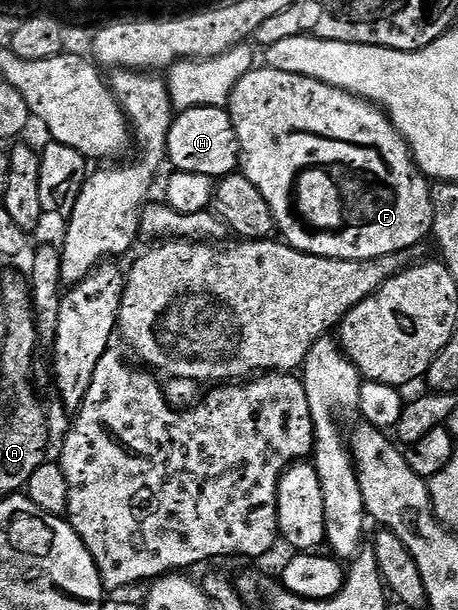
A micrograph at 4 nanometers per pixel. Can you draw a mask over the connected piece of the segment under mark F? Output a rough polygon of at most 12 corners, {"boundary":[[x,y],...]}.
{"boundary":[[254,66],[228,111],[281,239],[378,260],[434,198],[378,105]]}

